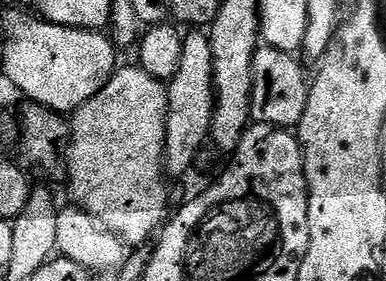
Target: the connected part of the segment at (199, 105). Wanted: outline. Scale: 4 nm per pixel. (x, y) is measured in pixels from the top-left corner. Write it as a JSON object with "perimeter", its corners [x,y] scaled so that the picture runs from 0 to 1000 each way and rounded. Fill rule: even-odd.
{"perimeter":[[[497,114],[474,139],[472,214],[461,228],[461,256],[433,295],[435,391],[427,413],[427,520],[422,537],[425,601],[438,623],[477,619],[508,577],[528,505],[541,502],[549,473],[549,416],[560,381],[560,338],[549,288],[549,142],[536,117]]]}

